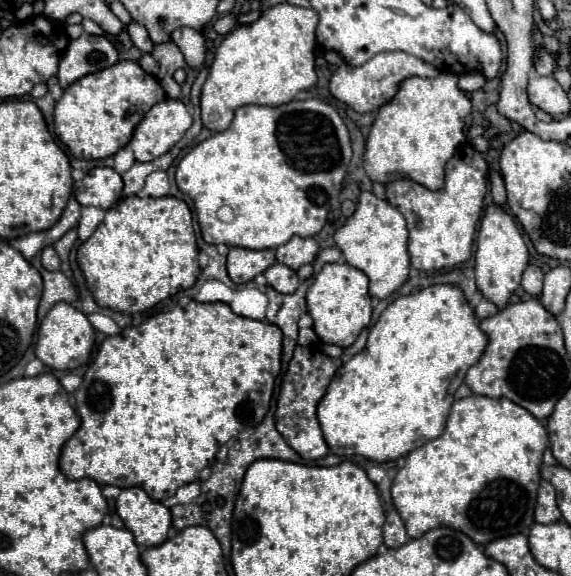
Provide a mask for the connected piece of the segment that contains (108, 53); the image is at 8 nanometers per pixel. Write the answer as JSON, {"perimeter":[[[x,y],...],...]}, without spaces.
{"perimeter":[[[82,33],[78,39],[70,41],[64,57],[58,63],[58,81],[66,89],[84,75],[102,71],[118,61],[118,51],[108,37]]]}

